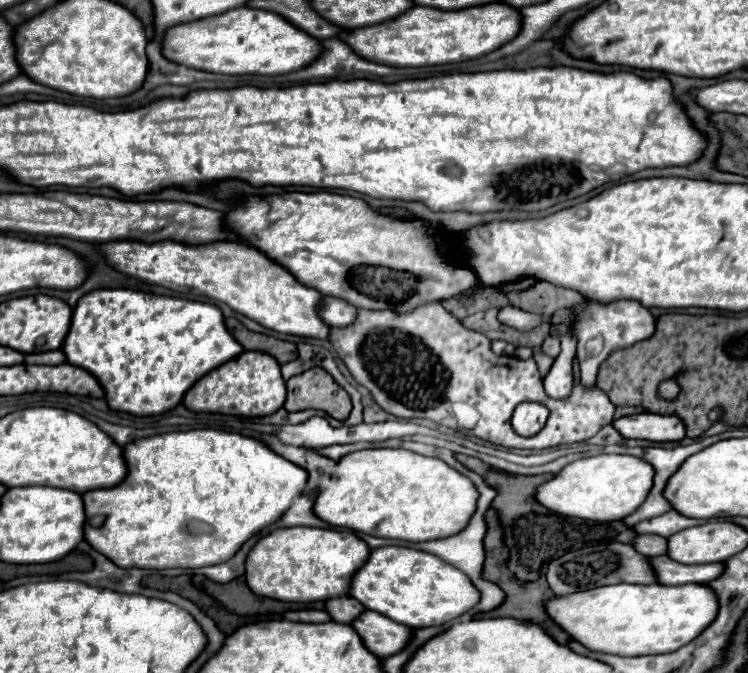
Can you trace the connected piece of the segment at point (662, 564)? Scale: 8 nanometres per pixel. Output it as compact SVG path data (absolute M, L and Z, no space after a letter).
M667 555L657 557L657 559L649 559L653 563L653 567L657 567L657 577L661 579L661 585L683 585L683 583L711 583L713 579L717 579L723 569L725 563L709 563L709 565L683 565L677 563L673 559L669 559Z

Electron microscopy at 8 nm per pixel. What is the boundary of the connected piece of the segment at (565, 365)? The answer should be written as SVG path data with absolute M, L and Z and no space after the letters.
M561 339L561 353L555 358L549 373L543 379L547 397L563 399L565 395L569 395L573 387L573 373L571 373L573 357L575 357L573 339Z

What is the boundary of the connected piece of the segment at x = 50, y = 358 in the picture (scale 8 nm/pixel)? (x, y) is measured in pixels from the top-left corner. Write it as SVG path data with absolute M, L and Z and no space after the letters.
M61 349L25 355L25 363L33 363L33 365L59 365L59 363L63 363L63 361L65 361L65 355L63 355Z

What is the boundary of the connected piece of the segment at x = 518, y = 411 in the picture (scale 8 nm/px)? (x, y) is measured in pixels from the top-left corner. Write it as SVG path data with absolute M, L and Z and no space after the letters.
M525 401L519 403L513 411L513 429L523 435L523 437L531 437L535 433L539 433L547 421L549 409L543 403L533 403L533 401Z

